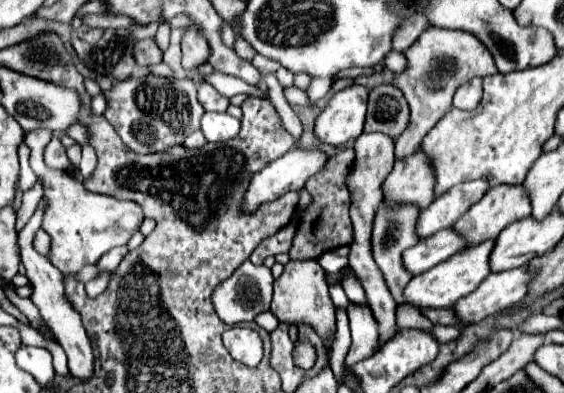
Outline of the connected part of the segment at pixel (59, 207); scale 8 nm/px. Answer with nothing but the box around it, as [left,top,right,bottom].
[24,130,144,276]

